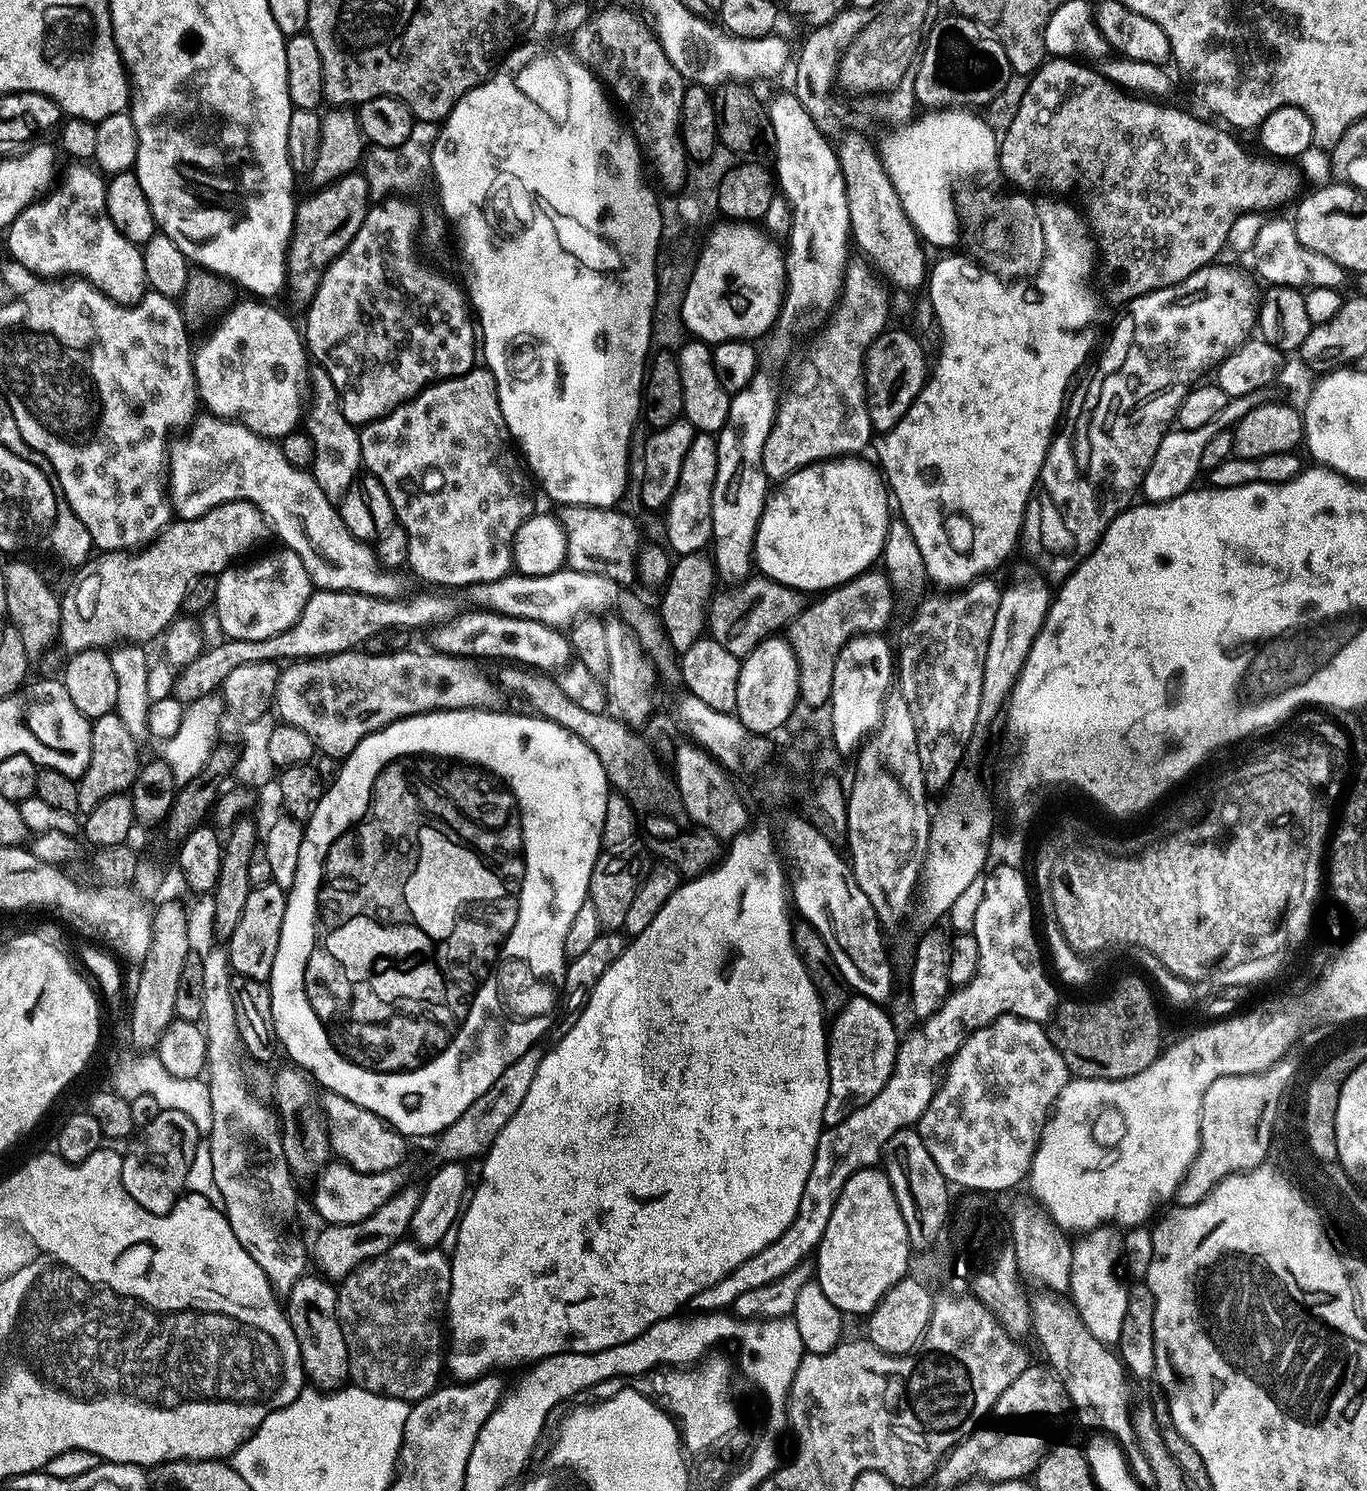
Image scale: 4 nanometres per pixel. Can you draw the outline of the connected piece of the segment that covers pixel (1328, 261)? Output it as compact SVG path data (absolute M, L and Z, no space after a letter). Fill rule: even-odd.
M1265 219L1264 225L1258 232L1257 241L1254 242L1250 251L1250 257L1256 263L1257 273L1255 272L1255 275L1261 281L1264 279L1263 283L1268 286L1281 284L1304 290L1316 287L1341 289L1342 284L1348 278L1347 269L1339 266L1332 258L1318 254L1317 251L1312 251L1308 247L1302 246L1302 242L1298 242L1296 226L1291 219Z

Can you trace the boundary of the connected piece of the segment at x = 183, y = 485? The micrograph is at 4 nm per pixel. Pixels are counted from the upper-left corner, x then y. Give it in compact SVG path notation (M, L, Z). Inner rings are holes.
M211 414L197 415L191 432L188 448L182 449L177 456L175 453L170 460L170 495L175 515L181 521L196 520L214 507L242 500L260 509L269 529L276 527L276 536L284 543L281 545L302 558L302 566L306 566L308 577L317 589L325 592L361 592L367 596L395 597L399 593L396 592L400 588L399 578L382 567L376 559L373 545L354 538L354 534L346 530L339 507L322 493L322 486L318 486L311 471L304 469L303 472L288 461L279 443L258 436L241 424ZM277 500L282 504L288 503L288 510L284 506L276 507Z

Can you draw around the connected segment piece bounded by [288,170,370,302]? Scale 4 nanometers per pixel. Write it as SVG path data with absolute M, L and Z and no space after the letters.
M353 170L336 177L331 184L315 189L309 200L301 199L296 206L296 229L292 232L292 243L288 250L288 281L290 292L303 302L311 301L318 290L320 279L328 264L358 234L370 207L367 178Z

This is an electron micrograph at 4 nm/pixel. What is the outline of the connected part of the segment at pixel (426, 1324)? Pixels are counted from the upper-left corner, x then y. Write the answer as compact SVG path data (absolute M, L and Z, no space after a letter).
M412 1240L400 1241L387 1248L382 1254L364 1261L341 1283L337 1293L337 1312L340 1316L340 1324L343 1326L347 1352L350 1354L349 1377L355 1387L370 1390L371 1393L398 1398L406 1404L416 1403L441 1387L440 1375L445 1375L446 1372L446 1313L448 1311L448 1295L452 1289L452 1261L447 1255L443 1256L442 1253L436 1251L440 1250L419 1245Z

